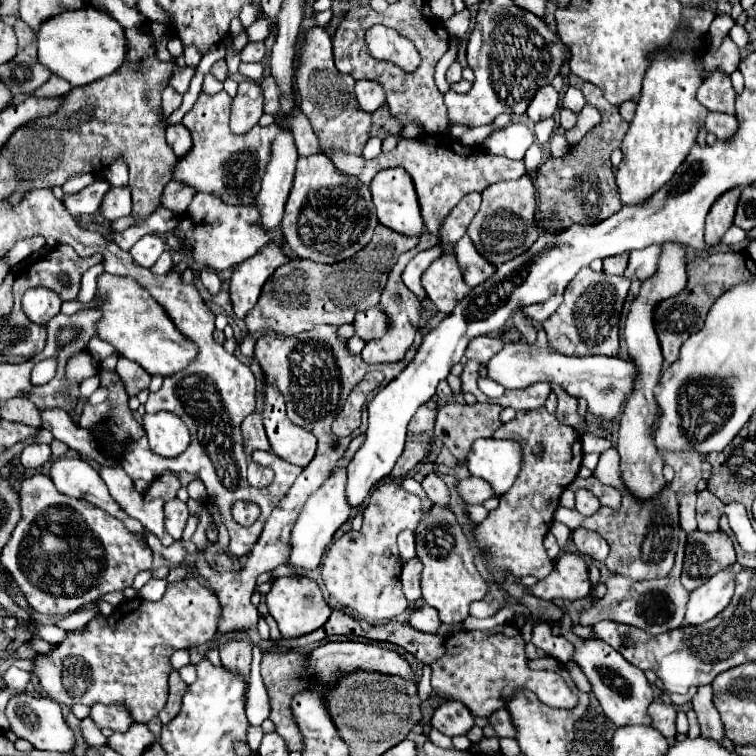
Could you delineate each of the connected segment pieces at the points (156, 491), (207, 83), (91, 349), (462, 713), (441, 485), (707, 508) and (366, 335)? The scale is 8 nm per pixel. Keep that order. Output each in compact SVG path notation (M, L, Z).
M164 473L152 483L152 489L148 489L148 493L144 493L144 499L154 501L156 497L160 497L164 503L168 503L168 501L176 499L178 489L180 489L178 477L174 473Z
M208 73L204 77L202 90L210 95L216 94L223 90L223 83Z
M92 337L92 341L88 343L88 353L92 355L92 359L94 359L96 363L100 363L100 361L104 361L110 353L114 353L114 347L108 345L106 341L98 339L98 337Z
M444 701L434 711L432 717L432 727L448 737L464 735L466 731L472 729L472 725L474 725L474 717L470 709L460 701Z
M430 471L424 481L422 481L422 487L428 495L428 499L432 503L438 503L438 505L448 505L448 499L450 499L450 491L446 487L446 483L442 481L442 477L436 473L436 471Z
M702 489L696 493L696 511L698 511L698 527L704 531L716 531L718 529L718 519L724 513L726 505L712 495L708 489Z
M376 305L364 313L356 313L352 325L356 329L356 335L362 337L364 341L380 339L386 331L386 317L384 317L382 309Z

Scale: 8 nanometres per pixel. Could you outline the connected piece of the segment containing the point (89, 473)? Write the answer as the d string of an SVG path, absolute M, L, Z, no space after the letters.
M60 457L52 463L50 469L50 479L54 481L56 489L68 497L78 497L78 499L86 499L92 505L98 505L100 509L108 511L110 515L118 517L120 521L124 521L124 525L132 531L144 533L140 521L128 517L118 503L110 497L106 483L100 479L98 471L88 465L84 459L78 457Z

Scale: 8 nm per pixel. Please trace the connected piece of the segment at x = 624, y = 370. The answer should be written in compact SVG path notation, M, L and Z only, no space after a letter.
M538 331L536 345L528 343L506 343L502 351L492 355L492 359L486 365L488 377L506 389L524 389L538 381L554 381L566 389L568 395L576 399L584 399L588 405L588 411L602 419L602 421L614 421L630 397L636 381L636 365L632 359L622 357L568 357L554 353L548 347L546 333Z

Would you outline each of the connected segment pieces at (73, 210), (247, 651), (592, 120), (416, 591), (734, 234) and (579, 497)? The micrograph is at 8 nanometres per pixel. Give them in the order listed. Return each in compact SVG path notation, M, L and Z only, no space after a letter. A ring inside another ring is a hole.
M94 181L92 185L84 187L80 193L66 193L62 199L62 205L72 217L82 217L82 215L92 215L100 209L100 203L104 199L104 193L110 189L108 183L104 181Z
M248 639L244 641L230 641L224 647L220 647L222 665L226 669L232 669L234 673L240 673L244 677L246 689L250 685L250 661L252 661L252 645Z
M586 105L582 111L580 111L580 119L578 119L578 125L574 127L574 129L570 129L570 131L566 131L566 139L568 139L568 143L570 145L576 145L594 125L598 125L600 123L600 111L596 109L596 107L592 107L592 105Z
M412 559L402 569L402 589L410 603L420 599L420 567L422 567L422 563L418 559Z
M732 225L726 235L722 237L720 243L726 243L726 245L736 245L736 243L742 243L746 237L746 232L740 229L739 227Z
M578 489L576 491L576 509L578 509L578 513L588 517L588 515L594 515L600 509L600 503L594 497L594 493L590 493L588 489Z

